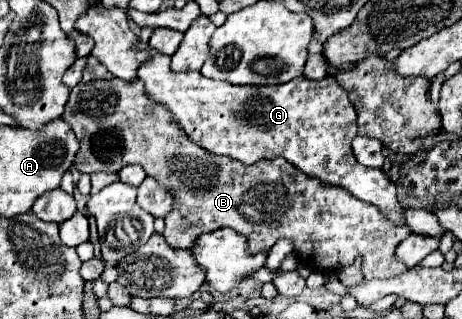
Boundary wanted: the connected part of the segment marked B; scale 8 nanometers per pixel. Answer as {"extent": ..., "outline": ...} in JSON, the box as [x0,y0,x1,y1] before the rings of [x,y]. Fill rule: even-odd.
{"extent":[62,56,412,280],"outline":[[[88,56],[84,78],[78,86],[72,88],[70,104],[66,104],[66,112],[62,116],[62,120],[72,126],[80,140],[74,168],[86,174],[94,174],[100,170],[120,172],[128,164],[140,164],[148,176],[164,184],[174,196],[174,208],[166,216],[164,228],[164,238],[172,248],[192,248],[192,242],[196,242],[200,234],[230,226],[232,230],[244,234],[250,240],[250,250],[254,252],[272,248],[280,238],[292,238],[294,248],[300,252],[300,262],[320,272],[338,270],[342,266],[352,264],[356,258],[362,260],[362,272],[366,280],[392,278],[408,270],[408,266],[394,256],[396,246],[412,232],[406,224],[394,224],[374,204],[366,204],[338,186],[322,184],[320,180],[306,176],[286,158],[260,160],[252,166],[246,166],[234,158],[210,154],[186,136],[186,132],[180,128],[180,124],[174,120],[172,112],[164,104],[146,96],[142,84],[126,84],[128,82],[108,74],[106,66],[100,64],[94,56]],[[86,72],[100,72],[98,76],[104,78],[94,78],[86,82]]]}

